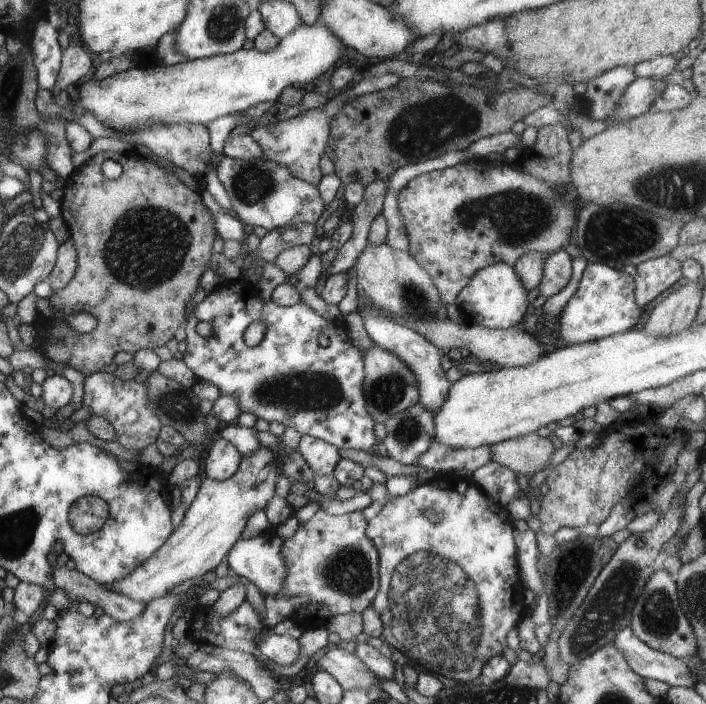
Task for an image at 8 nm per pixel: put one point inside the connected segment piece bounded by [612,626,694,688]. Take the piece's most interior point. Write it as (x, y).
(644, 661)

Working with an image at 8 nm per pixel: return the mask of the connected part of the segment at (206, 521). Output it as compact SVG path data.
M281 440L272 448L261 445L258 451L248 452L241 457L238 469L228 479L218 481L202 477L196 495L169 538L127 576L106 584L107 590L147 604L167 594L180 582L215 569L238 541L247 519L254 512L264 510L268 500L279 494L275 480L281 475L280 467L287 458L282 456L280 449Z

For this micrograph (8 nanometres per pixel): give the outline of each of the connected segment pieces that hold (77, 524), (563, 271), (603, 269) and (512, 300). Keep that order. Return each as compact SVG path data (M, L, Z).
M79 497L75 499L67 513L71 528L80 535L88 535L99 530L108 515L108 506L99 497Z
M557 249L544 260L538 284L538 299L547 299L553 294L557 294L569 282L571 260L572 258L563 249Z
M586 263L575 293L556 318L558 333L569 345L600 339L633 328L639 318L639 310L634 299L634 277L606 264Z
M504 262L484 266L475 272L454 300L463 325L477 325L486 329L515 327L528 314L532 303L534 299L520 283L514 268Z

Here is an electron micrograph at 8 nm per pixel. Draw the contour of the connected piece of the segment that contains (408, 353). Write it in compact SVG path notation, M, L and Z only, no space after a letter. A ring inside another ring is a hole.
M359 296L357 304L357 312L363 319L364 329L367 331L368 337L375 345L388 350L391 354L397 355L413 371L418 388L418 402L421 403L423 408L432 412L433 416L433 413L438 411L443 404L451 386L450 380L446 377L446 372L439 365L442 351L415 331L402 327L389 317L383 317L373 309L370 309L366 306L366 301Z

